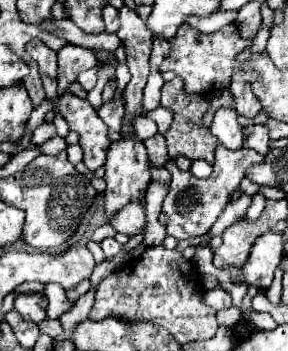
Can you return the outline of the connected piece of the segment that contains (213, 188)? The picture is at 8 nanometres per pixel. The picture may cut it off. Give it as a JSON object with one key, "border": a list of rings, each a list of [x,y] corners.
{"border":[[[223,145],[216,148],[214,157],[210,179],[192,179],[191,181],[193,175],[190,171],[181,171],[173,159],[166,163],[166,169],[170,171],[172,176],[172,183],[170,183],[170,193],[164,199],[162,211],[168,215],[166,233],[176,237],[178,241],[190,239],[190,237],[200,237],[200,235],[208,233],[208,229],[216,223],[216,219],[220,217],[220,213],[228,205],[230,193],[246,177],[246,171],[256,163],[264,163],[264,159],[266,159],[264,155],[258,155],[254,149],[242,147],[242,149],[232,151]]]}

